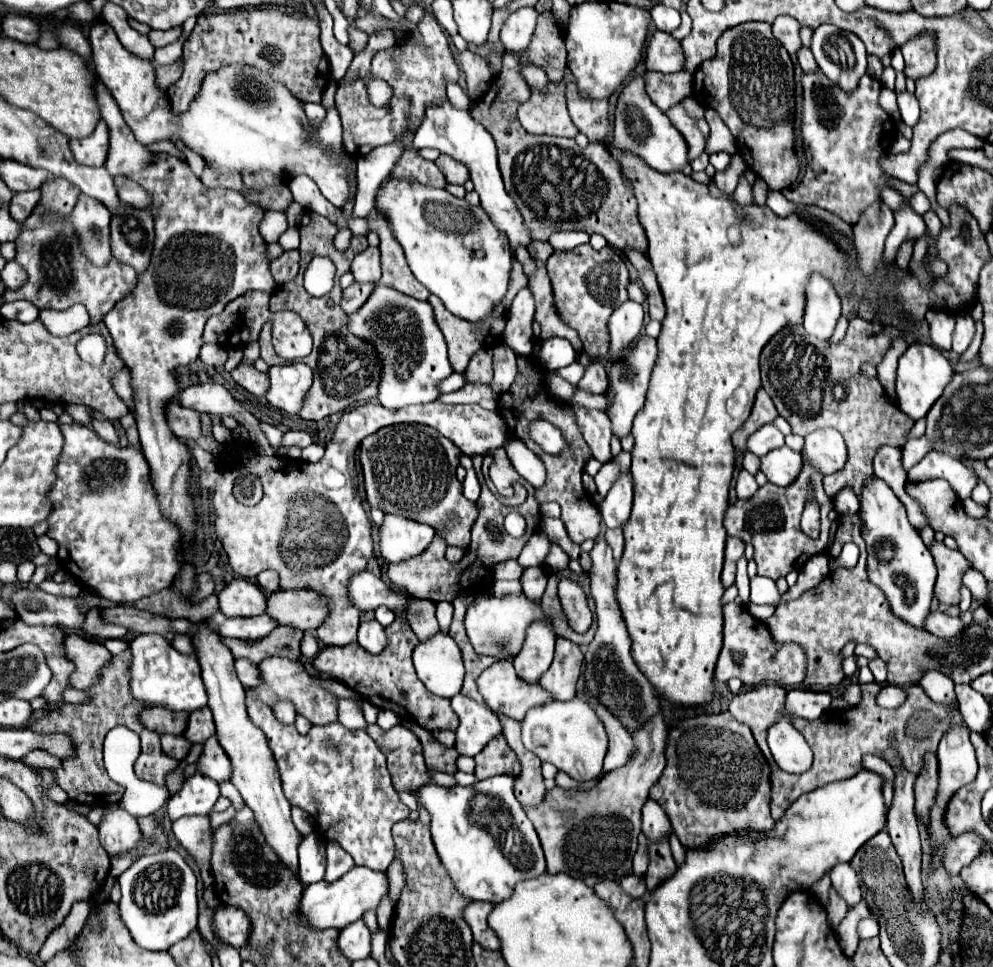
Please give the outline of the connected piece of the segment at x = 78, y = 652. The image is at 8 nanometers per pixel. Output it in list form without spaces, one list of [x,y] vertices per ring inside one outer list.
[[[69,634],[65,638],[67,658],[75,664],[75,672],[71,674],[71,686],[79,690],[87,690],[97,684],[97,676],[101,676],[101,668],[109,664],[113,658],[111,652],[93,640],[87,640],[79,634]]]

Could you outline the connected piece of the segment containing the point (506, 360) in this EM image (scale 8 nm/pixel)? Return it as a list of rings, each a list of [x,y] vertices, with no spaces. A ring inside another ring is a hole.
[[[497,344],[493,348],[493,380],[491,388],[497,396],[509,390],[517,374],[517,356],[507,344]]]

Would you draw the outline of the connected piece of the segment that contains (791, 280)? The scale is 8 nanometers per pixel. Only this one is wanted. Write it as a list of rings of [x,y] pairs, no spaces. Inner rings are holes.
[[[565,68],[565,98],[567,98],[567,110],[571,114],[573,124],[579,128],[579,132],[583,132],[589,142],[599,142],[603,146],[609,148],[609,154],[617,160],[621,172],[625,174],[625,180],[629,182],[633,196],[637,200],[637,210],[639,210],[639,222],[647,234],[649,240],[649,260],[655,268],[657,274],[657,282],[663,290],[665,296],[665,306],[667,306],[667,316],[663,320],[663,328],[661,334],[657,338],[657,346],[659,346],[659,356],[651,374],[651,384],[649,384],[649,392],[647,392],[647,402],[643,406],[643,410],[635,416],[633,420],[633,438],[635,438],[635,446],[631,450],[633,454],[633,464],[631,464],[631,472],[635,478],[635,498],[633,498],[633,510],[631,516],[623,528],[625,532],[625,550],[619,562],[619,584],[617,584],[617,602],[621,606],[623,618],[627,622],[633,646],[631,646],[631,656],[637,662],[639,670],[647,676],[647,680],[655,686],[655,690],[665,696],[665,700],[669,700],[675,706],[703,706],[709,704],[713,700],[715,694],[715,664],[717,664],[717,656],[721,652],[721,640],[723,640],[723,606],[721,606],[721,596],[725,592],[723,584],[721,584],[721,568],[723,568],[723,550],[725,550],[725,540],[727,540],[727,532],[723,528],[723,514],[729,506],[727,500],[727,492],[729,492],[729,482],[733,476],[733,464],[735,464],[735,450],[731,444],[731,434],[743,426],[743,422],[749,418],[749,412],[753,408],[753,400],[755,394],[761,386],[759,380],[759,354],[763,350],[763,346],[771,340],[771,336],[775,332],[779,332],[781,328],[785,328],[789,322],[793,324],[801,324],[803,318],[803,308],[805,308],[805,286],[809,282],[809,276],[813,272],[821,272],[825,278],[829,278],[833,284],[843,282],[843,278],[847,276],[847,268],[851,266],[849,258],[829,240],[825,238],[821,232],[817,232],[811,224],[803,222],[797,214],[791,214],[787,218],[779,218],[777,214],[771,212],[769,206],[747,206],[747,218],[739,220],[733,212],[733,200],[731,198],[713,198],[707,190],[705,184],[699,184],[691,178],[687,178],[685,174],[661,174],[661,172],[653,172],[653,168],[649,168],[643,160],[637,160],[637,156],[629,156],[629,152],[617,152],[617,148],[613,148],[613,144],[609,142],[609,98],[605,100],[589,100],[583,98],[581,94],[577,94],[577,82],[575,76],[571,76],[571,70]]]

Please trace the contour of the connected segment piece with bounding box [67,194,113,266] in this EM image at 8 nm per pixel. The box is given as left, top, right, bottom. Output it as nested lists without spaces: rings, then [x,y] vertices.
[[[81,194],[73,214],[67,220],[75,226],[87,258],[95,266],[105,266],[113,256],[109,248],[111,212],[105,204],[97,204],[97,200]]]

